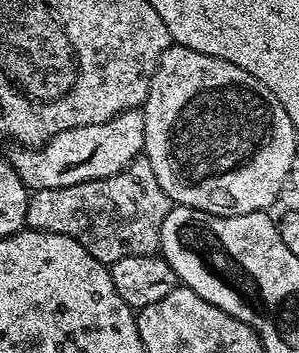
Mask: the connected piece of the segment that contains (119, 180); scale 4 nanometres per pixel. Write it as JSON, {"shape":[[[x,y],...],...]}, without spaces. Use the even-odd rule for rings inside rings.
{"shape":[[[141,154],[118,174],[61,188],[37,188],[29,195],[26,225],[33,232],[53,232],[74,238],[94,258],[111,266],[118,258],[155,256],[160,252],[162,222],[174,207],[158,186],[154,166]]]}

